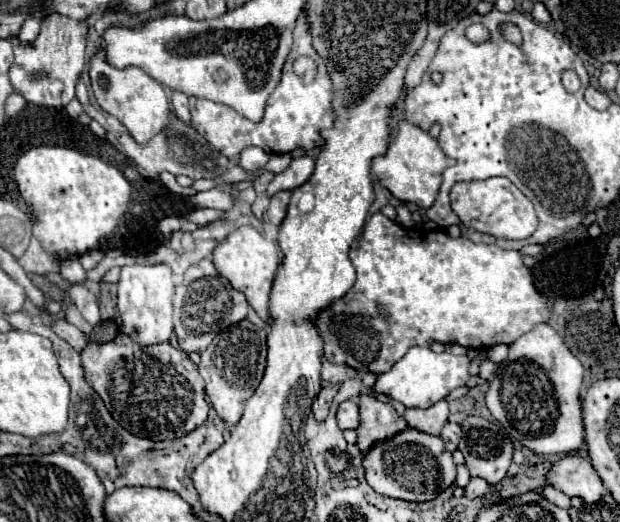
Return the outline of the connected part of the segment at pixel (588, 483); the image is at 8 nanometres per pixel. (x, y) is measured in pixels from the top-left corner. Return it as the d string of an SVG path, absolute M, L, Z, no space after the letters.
M562 457L552 463L548 483L568 497L580 497L584 503L596 503L604 495L604 485L590 461L584 457Z

